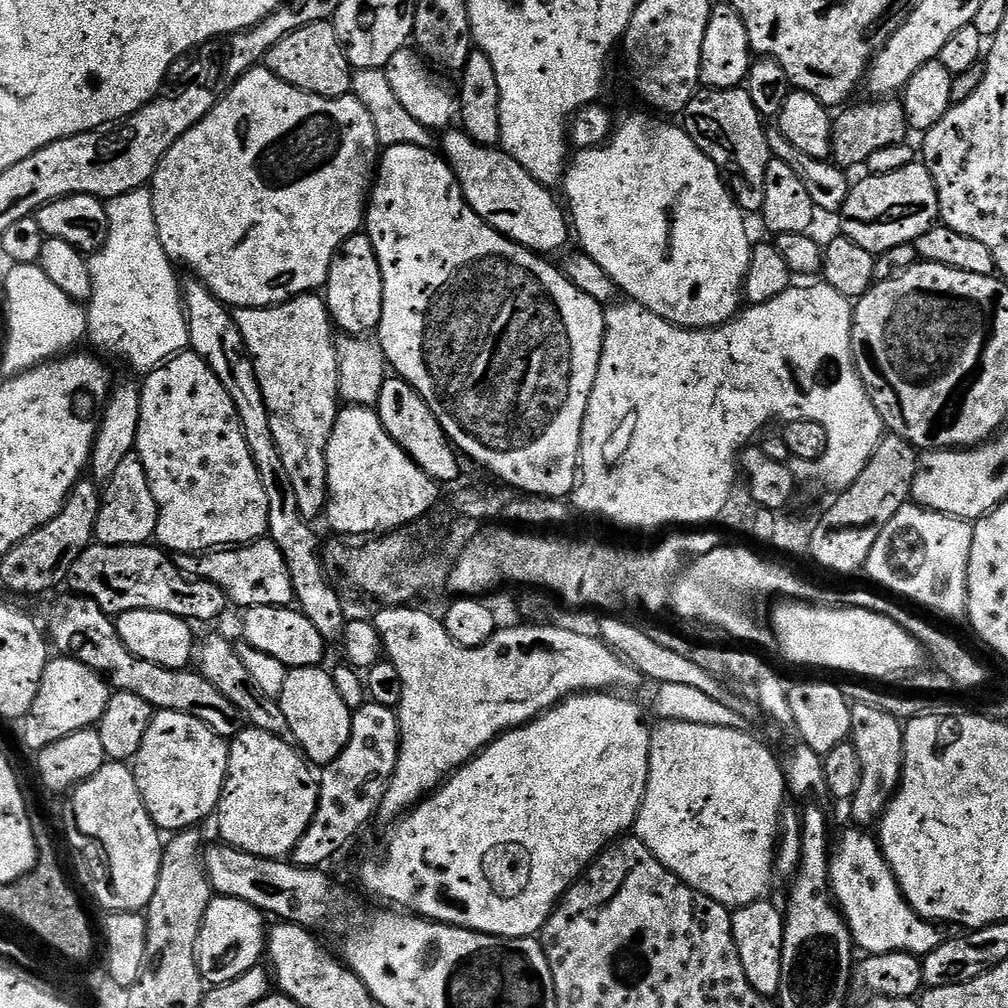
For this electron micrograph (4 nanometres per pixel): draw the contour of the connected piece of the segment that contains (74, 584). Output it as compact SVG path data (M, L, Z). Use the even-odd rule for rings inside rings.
M93 542L70 566L66 584L75 595L93 600L113 617L130 610L158 610L197 622L216 620L230 608L228 595L221 588L197 576L186 576L165 549L151 543L110 546Z

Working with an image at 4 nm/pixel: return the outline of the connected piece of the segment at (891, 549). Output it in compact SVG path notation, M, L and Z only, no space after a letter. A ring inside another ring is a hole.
M909 502L886 522L882 534L878 534L878 542L874 542L874 550L870 550L870 558L866 565L878 583L924 608L933 608L944 616L963 617L968 611L968 563L970 562L970 546L972 545L973 525L956 516L947 516L941 512L930 512L915 502Z

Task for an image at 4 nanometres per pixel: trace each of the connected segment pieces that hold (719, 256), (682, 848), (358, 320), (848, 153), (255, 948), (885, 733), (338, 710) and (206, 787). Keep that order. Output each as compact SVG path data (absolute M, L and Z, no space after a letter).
M628 116L624 124L617 123L614 131L608 138L608 143L599 144L597 148L586 148L577 151L571 157L570 163L565 167L562 177L563 199L566 201L567 211L570 213L570 224L574 229L574 236L580 239L579 247L610 278L614 278L617 289L624 292L629 301L641 304L654 314L666 318L666 322L676 324L680 328L716 328L720 324L727 324L741 311L744 300L744 279L750 270L750 258L754 240L748 237L748 228L744 225L745 213L741 212L736 200L728 190L720 171L706 158L706 154L688 137L683 127L672 124L663 124L660 120L651 120L648 116Z
M665 720L651 729L652 741L648 755L648 785L644 791L644 800L640 804L640 812L636 815L634 835L644 843L656 857L666 865L674 875L682 878L694 890L714 898L714 902L726 905L729 910L742 906L750 906L754 902L765 899L772 888L774 865L778 837L782 831L782 813L785 811L784 769L779 759L772 757L772 752L760 740L755 740L748 732L740 732L739 727L719 728L718 726L698 726L698 722L674 722Z
M367 234L346 238L330 262L328 280L323 286L328 314L333 325L345 336L367 337L375 333L382 318L382 270Z
M876 98L871 102L873 104L853 103L835 113L831 159L845 170L853 170L859 164L860 167L867 165L870 154L878 154L878 150L886 150L886 146L898 146L909 139L910 129L903 99Z
M217 895L206 906L196 942L196 966L200 979L209 985L225 984L261 963L266 952L265 913L250 902Z
M852 704L850 740L858 750L858 762L861 763L858 790L850 801L851 823L856 826L872 826L883 816L884 809L900 786L900 773L904 770L904 724L886 714L886 710L865 704Z
M320 666L291 669L278 698L282 714L286 714L286 722L290 722L291 739L298 745L299 751L316 766L334 762L334 758L342 754L350 738L353 714L353 709L342 702L342 694L338 694L338 686L334 686L331 671L323 672L322 669Z
M157 711L130 767L138 794L156 827L165 833L175 834L191 829L199 820L204 820L207 816L209 819L215 813L224 789L224 776L228 773L228 744L225 737L216 736L214 730L198 722L198 718L190 718L190 714Z

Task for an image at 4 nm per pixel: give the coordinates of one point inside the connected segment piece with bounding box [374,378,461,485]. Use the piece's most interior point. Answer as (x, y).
(404, 415)

